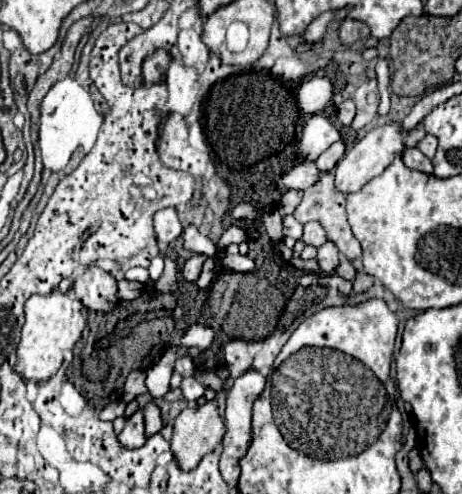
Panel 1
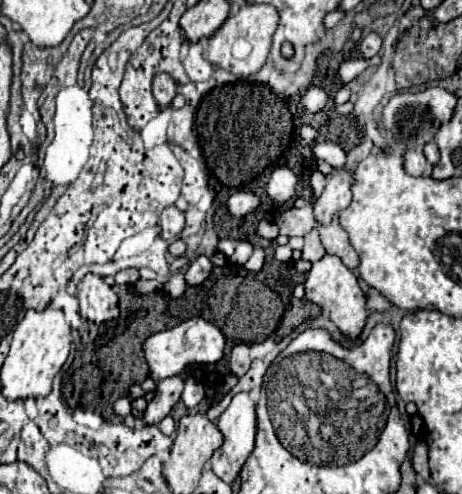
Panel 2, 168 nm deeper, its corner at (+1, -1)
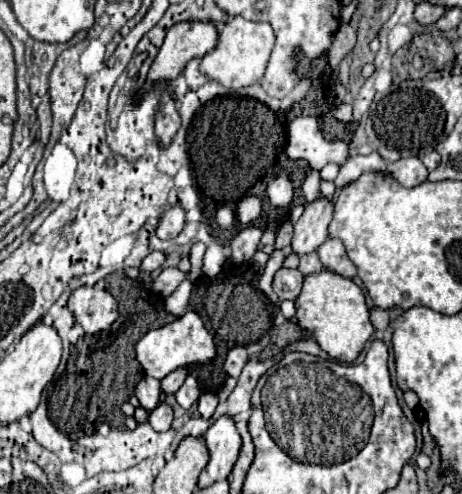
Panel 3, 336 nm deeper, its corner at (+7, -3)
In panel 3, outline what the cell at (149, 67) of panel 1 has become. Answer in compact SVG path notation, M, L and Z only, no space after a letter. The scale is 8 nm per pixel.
M170 100L156 112L156 138L162 148L166 148L172 142L178 128L180 128L180 114L174 106L174 100Z

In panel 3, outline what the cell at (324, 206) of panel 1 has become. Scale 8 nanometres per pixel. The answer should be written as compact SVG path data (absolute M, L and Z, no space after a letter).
M328 238L320 248L320 262L324 264L326 270L340 274L342 278L354 278L356 276L356 266L350 262L350 258L346 256L346 250L342 246L340 240L336 238Z

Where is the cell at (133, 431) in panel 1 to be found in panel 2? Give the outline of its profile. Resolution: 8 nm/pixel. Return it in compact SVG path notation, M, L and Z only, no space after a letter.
M178 376L162 380L158 384L158 388L156 388L154 400L148 402L148 408L146 408L144 416L142 416L142 424L146 424L146 426L160 424L160 420L164 416L168 416L168 412L172 410L172 406L180 400L182 388L184 388L184 382Z

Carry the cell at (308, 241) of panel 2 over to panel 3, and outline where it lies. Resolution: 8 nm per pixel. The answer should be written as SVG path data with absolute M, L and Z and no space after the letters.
M312 252L312 254L308 254L308 256L300 256L300 266L298 266L298 270L300 270L304 276L320 272L320 270L322 270L322 264L320 264L318 254Z

